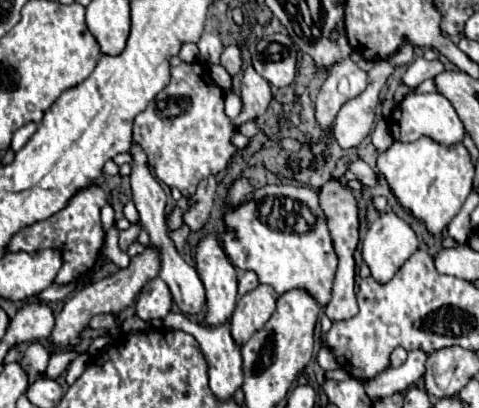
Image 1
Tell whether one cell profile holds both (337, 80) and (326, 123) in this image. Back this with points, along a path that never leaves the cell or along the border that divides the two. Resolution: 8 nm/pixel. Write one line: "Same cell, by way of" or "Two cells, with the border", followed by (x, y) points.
Same cell, by way of (333, 83)

